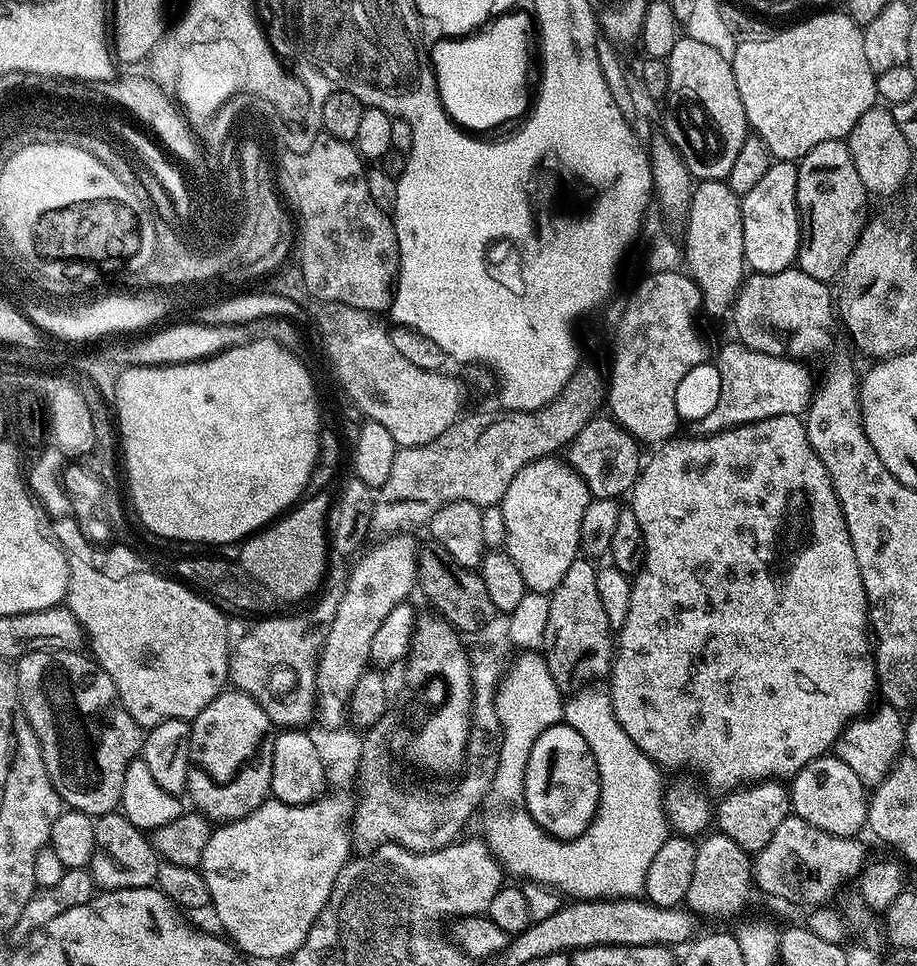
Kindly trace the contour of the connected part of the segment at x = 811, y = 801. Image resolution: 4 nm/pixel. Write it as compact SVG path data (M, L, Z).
M825 754L802 766L800 773L790 781L790 795L794 815L810 822L810 826L818 826L818 830L826 830L826 834L856 838L861 835L860 831L865 831L869 789L864 787L858 774L834 754Z

